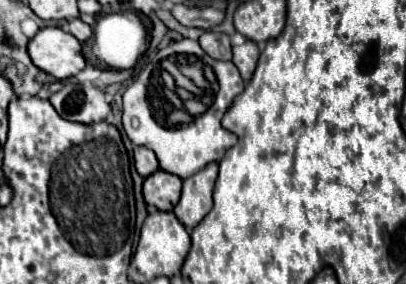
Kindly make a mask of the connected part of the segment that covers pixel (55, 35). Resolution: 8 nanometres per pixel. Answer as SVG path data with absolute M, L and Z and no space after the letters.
M54 26L42 28L28 42L28 54L36 68L52 74L56 80L76 76L86 66L80 42Z

